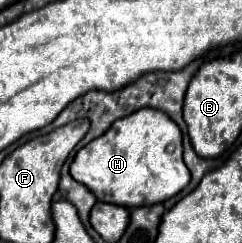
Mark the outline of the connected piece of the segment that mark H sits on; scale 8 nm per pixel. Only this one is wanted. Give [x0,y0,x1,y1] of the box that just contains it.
[70,108,190,208]

